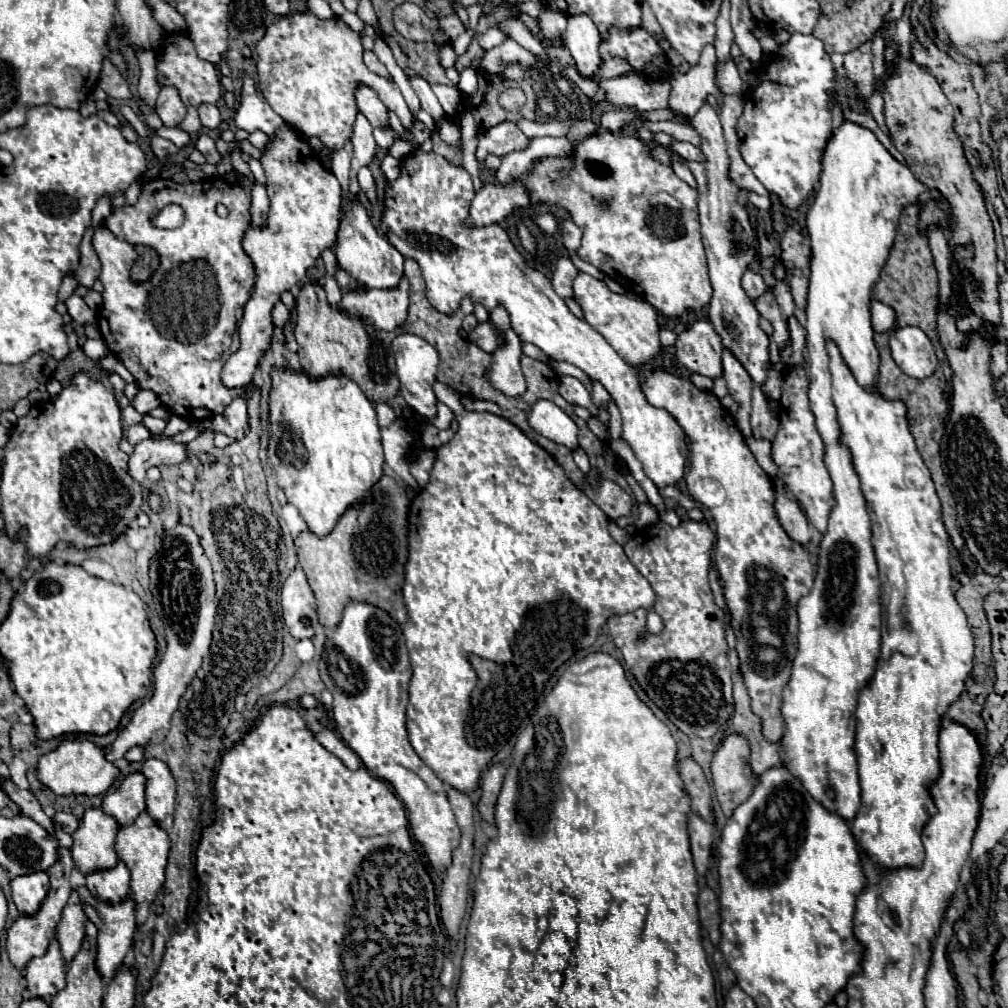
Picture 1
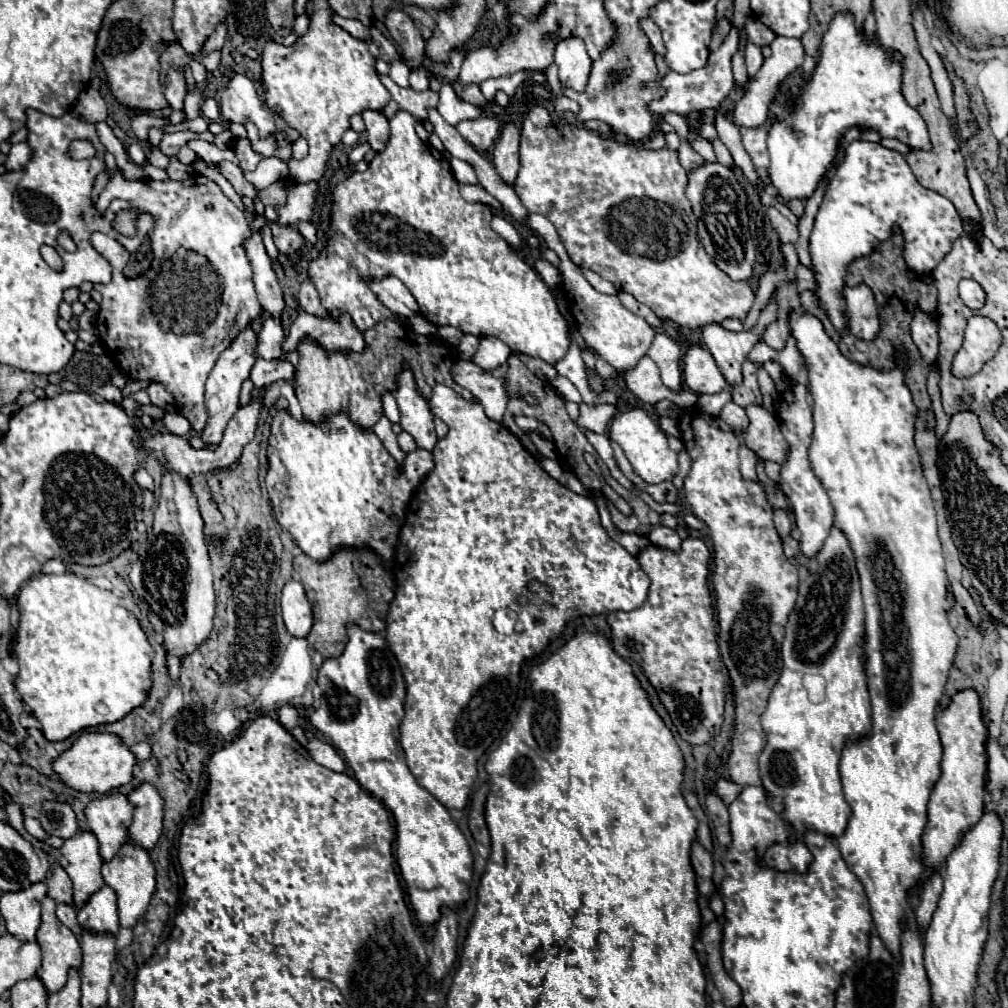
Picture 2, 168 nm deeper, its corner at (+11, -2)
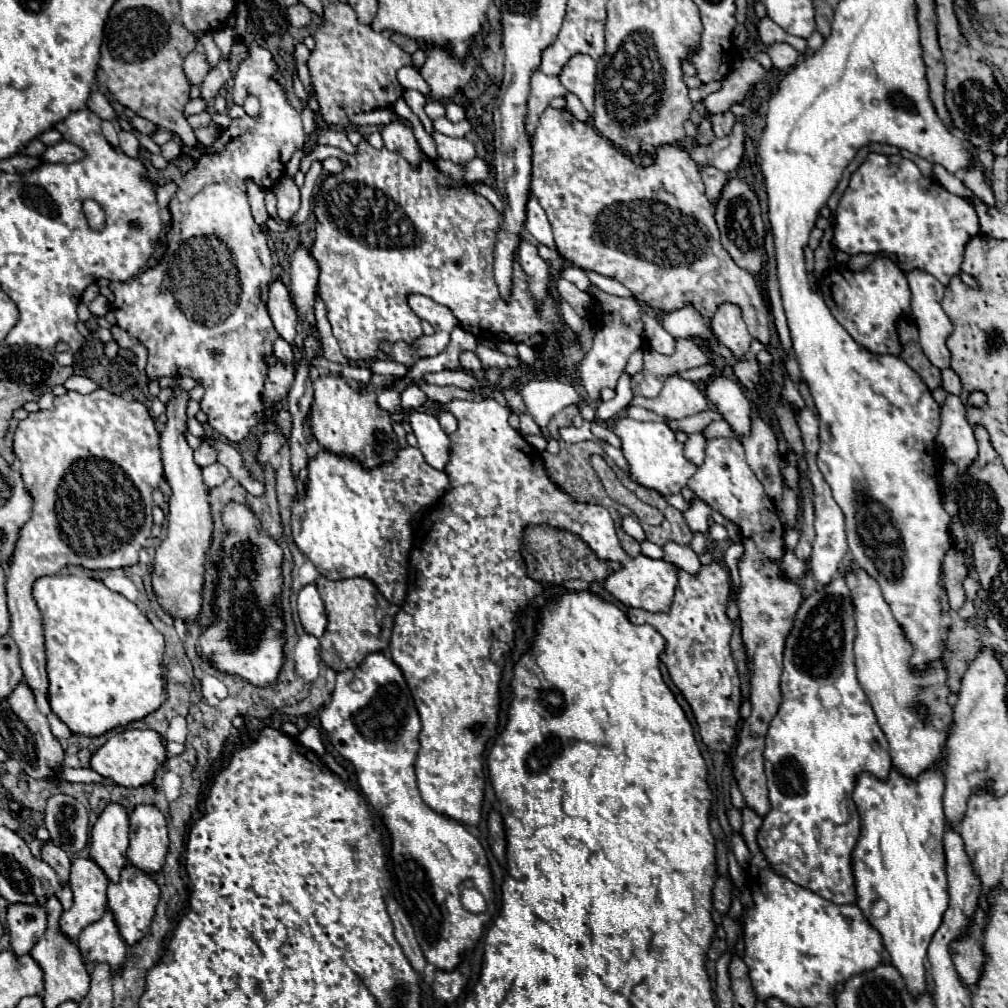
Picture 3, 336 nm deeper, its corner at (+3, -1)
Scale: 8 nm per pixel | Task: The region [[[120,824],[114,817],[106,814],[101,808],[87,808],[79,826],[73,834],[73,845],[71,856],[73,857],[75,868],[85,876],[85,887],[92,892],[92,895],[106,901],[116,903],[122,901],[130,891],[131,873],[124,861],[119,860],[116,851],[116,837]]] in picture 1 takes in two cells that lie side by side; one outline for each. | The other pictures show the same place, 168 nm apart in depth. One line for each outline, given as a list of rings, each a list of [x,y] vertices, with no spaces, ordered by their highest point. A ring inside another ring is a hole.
[[[87,808],[73,834],[71,856],[75,868],[85,876],[96,869],[118,863],[116,837],[120,824],[101,808]]]
[[[118,860],[114,867],[90,871],[86,873],[85,878],[85,887],[98,899],[116,903],[131,894],[130,869],[122,860]]]

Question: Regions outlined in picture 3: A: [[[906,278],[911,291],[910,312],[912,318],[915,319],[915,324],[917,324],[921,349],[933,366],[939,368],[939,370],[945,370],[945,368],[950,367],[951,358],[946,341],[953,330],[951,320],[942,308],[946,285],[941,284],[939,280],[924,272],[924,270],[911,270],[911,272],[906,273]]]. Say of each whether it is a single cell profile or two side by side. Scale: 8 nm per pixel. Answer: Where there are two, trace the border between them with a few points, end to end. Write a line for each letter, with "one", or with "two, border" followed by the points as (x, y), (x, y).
A: one

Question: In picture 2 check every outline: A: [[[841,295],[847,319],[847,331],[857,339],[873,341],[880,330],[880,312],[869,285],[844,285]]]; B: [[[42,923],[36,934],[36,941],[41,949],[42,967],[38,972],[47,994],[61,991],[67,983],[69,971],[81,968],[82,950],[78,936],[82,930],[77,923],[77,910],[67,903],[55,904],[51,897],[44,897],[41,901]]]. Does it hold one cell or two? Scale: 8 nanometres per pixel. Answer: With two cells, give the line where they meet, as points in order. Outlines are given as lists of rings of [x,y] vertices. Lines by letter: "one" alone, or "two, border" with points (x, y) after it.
A: one
B: two, border (56, 904), (55, 914), (57, 918), (77, 936)

